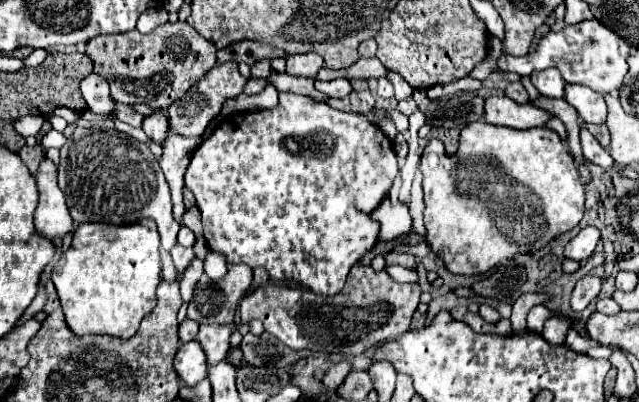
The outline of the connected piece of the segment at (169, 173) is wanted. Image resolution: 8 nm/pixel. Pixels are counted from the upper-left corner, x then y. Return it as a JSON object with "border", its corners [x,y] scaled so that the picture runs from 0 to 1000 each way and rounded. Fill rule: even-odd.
{"border":[[[261,336],[261,346],[255,351],[255,381],[249,391],[249,410],[258,430],[264,465],[268,465],[271,535],[280,560],[286,560],[286,530],[290,530],[286,435],[296,410],[296,381],[302,381],[315,351],[318,351],[315,341],[296,346],[296,341],[283,341],[283,336]]]}

